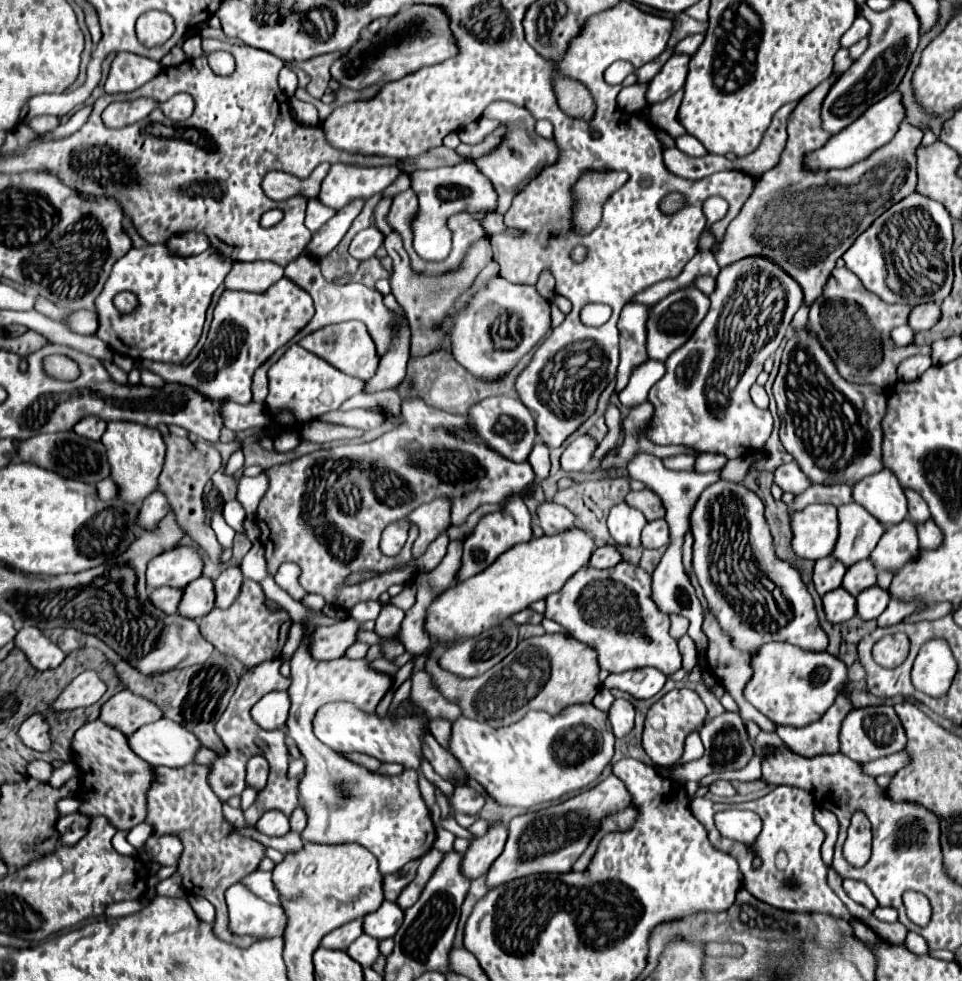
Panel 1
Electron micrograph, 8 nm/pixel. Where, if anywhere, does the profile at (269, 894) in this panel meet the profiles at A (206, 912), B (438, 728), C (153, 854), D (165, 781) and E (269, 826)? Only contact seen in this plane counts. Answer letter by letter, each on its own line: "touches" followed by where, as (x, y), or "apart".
A: apart
B: apart
C: apart
D: touches (247, 874)
E: apart

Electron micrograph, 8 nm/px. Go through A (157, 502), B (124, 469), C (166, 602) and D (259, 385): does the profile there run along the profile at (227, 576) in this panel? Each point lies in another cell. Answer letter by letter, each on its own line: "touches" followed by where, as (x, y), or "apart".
A: apart
B: apart
C: apart
D: apart

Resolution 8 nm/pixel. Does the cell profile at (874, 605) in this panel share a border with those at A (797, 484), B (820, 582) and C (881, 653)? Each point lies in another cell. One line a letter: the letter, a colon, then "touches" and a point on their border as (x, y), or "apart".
A: apart
B: apart
C: apart

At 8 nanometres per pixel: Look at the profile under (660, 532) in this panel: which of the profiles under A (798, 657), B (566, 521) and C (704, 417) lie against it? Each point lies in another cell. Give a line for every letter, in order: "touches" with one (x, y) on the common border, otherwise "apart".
A: apart
B: apart
C: apart

